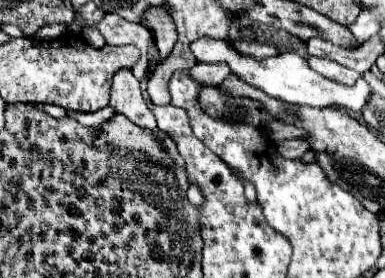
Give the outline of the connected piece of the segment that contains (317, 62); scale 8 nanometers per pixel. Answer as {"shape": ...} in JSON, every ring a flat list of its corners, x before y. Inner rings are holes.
{"shape":[[310,55,308,63,310,63,310,67,314,71,326,75,332,81,340,81,344,85,354,85,358,81,358,77,360,77,360,73,356,73,356,71,352,71,352,69,348,69,348,67,336,63,336,61,332,61,332,59,326,59,326,57]]}

